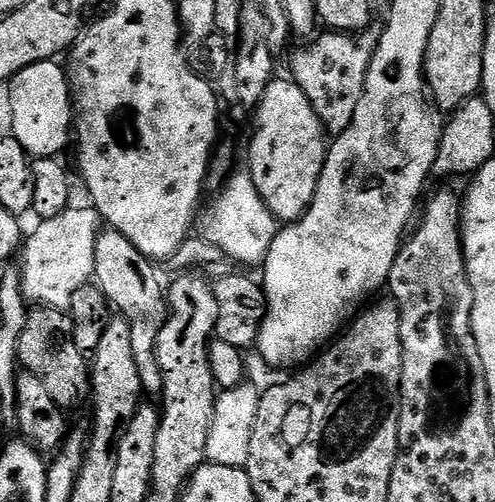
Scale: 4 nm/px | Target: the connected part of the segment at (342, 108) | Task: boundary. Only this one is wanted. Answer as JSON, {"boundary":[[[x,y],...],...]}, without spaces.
{"boundary":[[[328,30],[327,35],[316,34],[308,47],[299,47],[291,55],[290,78],[309,97],[317,117],[332,136],[342,133],[353,121],[357,101],[365,89],[365,77],[373,61],[379,36],[374,30],[358,33]]]}

